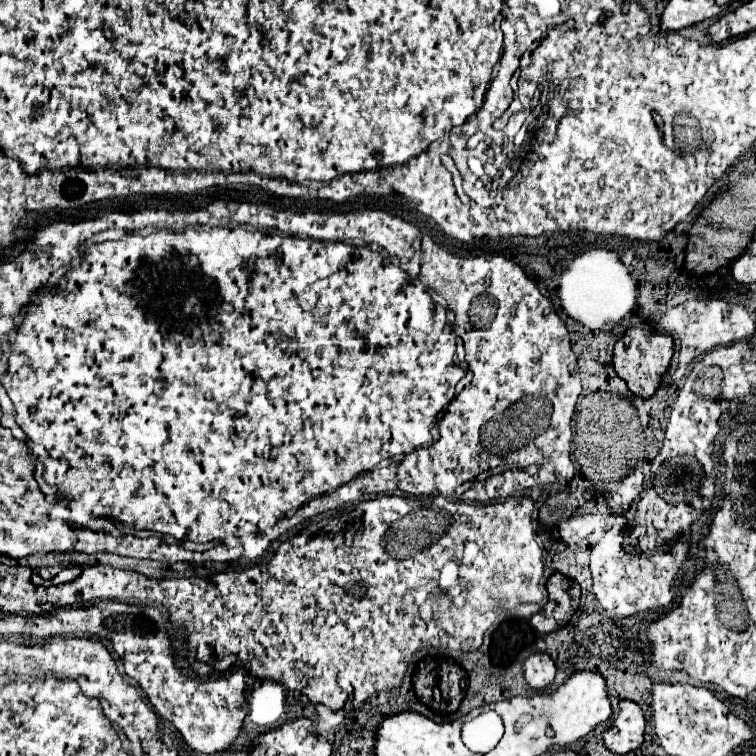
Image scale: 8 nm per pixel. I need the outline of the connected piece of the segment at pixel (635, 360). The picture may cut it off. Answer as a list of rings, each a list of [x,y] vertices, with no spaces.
[[[629,328],[625,336],[615,344],[615,354],[613,354],[613,368],[615,372],[627,382],[629,390],[635,396],[641,398],[651,398],[659,386],[661,376],[667,372],[669,362],[671,362],[671,336],[665,334],[655,334],[647,328]]]

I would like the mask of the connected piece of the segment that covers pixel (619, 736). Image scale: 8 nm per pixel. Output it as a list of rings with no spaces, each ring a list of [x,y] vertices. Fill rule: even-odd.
[[[621,700],[619,706],[621,712],[613,722],[617,734],[603,734],[603,740],[605,740],[605,748],[611,750],[613,754],[627,754],[641,746],[645,718],[643,718],[643,710],[631,700]]]

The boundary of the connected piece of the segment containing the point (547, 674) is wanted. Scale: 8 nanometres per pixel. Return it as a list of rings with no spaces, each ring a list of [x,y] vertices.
[[[531,654],[523,662],[523,676],[531,688],[545,688],[555,678],[555,664],[549,654]]]

